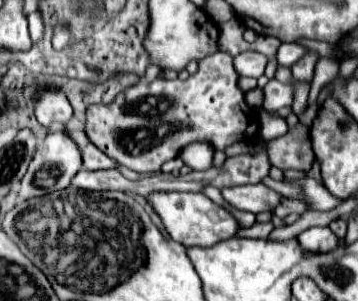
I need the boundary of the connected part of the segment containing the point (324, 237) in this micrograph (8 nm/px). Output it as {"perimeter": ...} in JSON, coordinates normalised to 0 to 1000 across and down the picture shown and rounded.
{"perimeter":[[[858,757],[835,777],[835,804],[863,837],[925,837],[947,817],[947,791],[919,757]]]}

